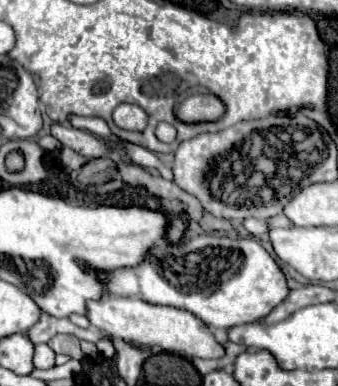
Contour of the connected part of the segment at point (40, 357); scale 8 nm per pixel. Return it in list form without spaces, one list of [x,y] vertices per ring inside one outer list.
[[[35,344],[33,366],[35,368],[51,368],[51,366],[55,366],[55,352],[47,344]]]

